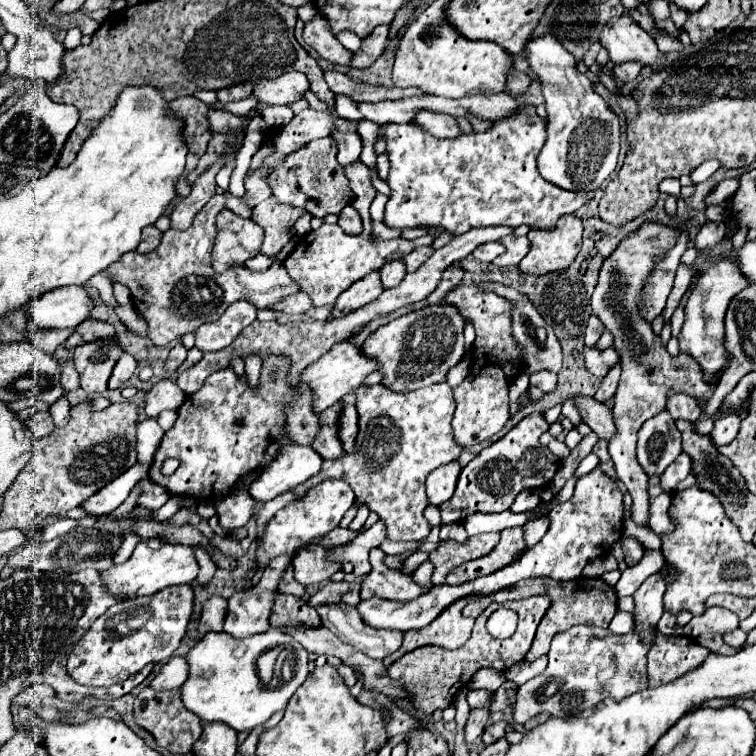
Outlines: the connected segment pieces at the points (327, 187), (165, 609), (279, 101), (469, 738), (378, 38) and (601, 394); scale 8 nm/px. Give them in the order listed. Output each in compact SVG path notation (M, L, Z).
M324 137L324 139L314 139L308 143L308 147L300 147L300 151L294 151L268 175L268 185L272 187L272 195L280 203L288 203L300 209L306 209L308 213L316 217L324 217L328 213L340 213L342 207L350 205L354 195L348 185L348 177L342 171L342 165L336 161L336 151L338 143L334 137Z
M192 585L166 587L156 595L126 599L98 617L88 633L74 645L68 657L68 673L88 687L110 687L138 673L150 661L168 661L178 649L194 609Z
M290 71L280 75L278 79L270 81L264 79L254 85L254 95L270 105L290 105L306 95L310 89L310 81L306 75L300 75L298 71Z
M472 709L470 719L464 727L466 743L474 743L482 735L482 731L486 727L486 721L488 721L488 715L490 715L490 709Z
M380 25L376 27L364 41L362 41L362 49L354 53L352 59L352 67L370 67L386 49L388 43L388 31L390 25Z
M616 365L616 367L602 379L602 385L600 385L600 389L596 391L594 399L596 399L596 401L602 401L602 403L610 401L610 399L614 397L614 393L616 393L618 379L620 379L620 365Z

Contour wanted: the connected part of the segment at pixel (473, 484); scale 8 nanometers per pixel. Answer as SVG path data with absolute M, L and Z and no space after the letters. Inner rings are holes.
M532 413L524 417L510 433L506 433L500 441L492 443L490 447L482 449L460 473L456 491L448 503L440 505L442 523L460 523L470 513L482 511L482 513L498 513L512 505L518 491L522 489L540 489L548 487L552 477L556 475L560 461L548 453L540 445L540 435L548 431L548 423L542 413ZM522 461L522 467L518 463Z

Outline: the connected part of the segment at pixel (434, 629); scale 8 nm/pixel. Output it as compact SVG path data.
M470 595L468 599L460 599L460 603L452 603L448 611L442 611L428 627L416 629L416 631L404 631L404 641L402 647L392 653L388 659L384 659L384 665L390 667L396 659L406 655L408 651L414 651L424 645L440 645L446 649L456 649L462 647L462 643L471 637L475 620L467 620L462 617L462 609L470 601L478 601L482 595Z

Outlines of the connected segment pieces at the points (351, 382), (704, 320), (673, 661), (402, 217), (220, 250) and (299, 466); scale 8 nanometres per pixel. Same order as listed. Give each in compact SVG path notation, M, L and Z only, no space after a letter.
M342 341L336 347L332 347L332 351L322 355L316 363L312 363L312 367L308 367L302 373L302 381L314 389L314 409L324 411L336 401L340 401L344 395L354 393L364 383L364 379L374 371L378 371L376 359L364 355L362 347L354 345L352 341Z
M722 259L712 263L698 279L686 307L686 321L682 325L682 331L678 335L680 339L680 351L690 353L704 369L706 379L710 379L714 373L718 373L726 363L726 351L724 351L724 313L728 309L728 303L734 295L738 295L744 287L748 287L748 279L740 275L740 267L736 267L736 259Z
M658 633L648 651L648 687L660 687L680 679L698 667L710 649L698 645L690 637L671 637Z
M520 105L512 119L490 123L484 133L460 133L456 139L436 139L414 123L390 123L380 129L388 141L392 195L386 203L384 223L388 227L440 227L454 235L470 227L486 225L530 225L554 229L562 215L574 213L590 203L594 191L564 191L538 175L536 155L546 139L546 119L538 117L534 105Z
M224 209L216 217L216 243L212 249L212 269L228 271L228 267L244 265L248 259L260 253L264 241L264 229L254 219L244 219L230 209Z
M288 445L280 451L280 457L262 469L258 481L252 483L250 495L256 501L270 501L276 495L298 487L320 471L322 457L312 447Z

